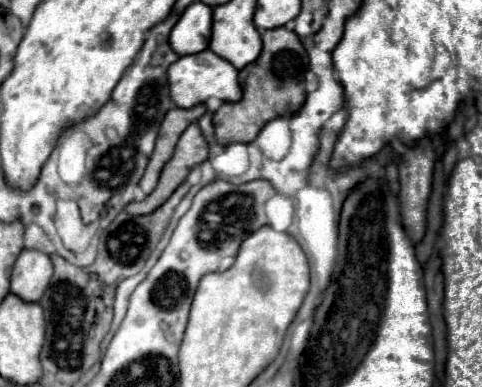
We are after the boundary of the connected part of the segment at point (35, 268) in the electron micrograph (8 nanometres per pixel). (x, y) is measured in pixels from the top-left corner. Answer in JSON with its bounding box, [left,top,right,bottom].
[11,249,53,301]

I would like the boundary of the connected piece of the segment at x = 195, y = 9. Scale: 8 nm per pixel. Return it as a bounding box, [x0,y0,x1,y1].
[169,1,213,55]

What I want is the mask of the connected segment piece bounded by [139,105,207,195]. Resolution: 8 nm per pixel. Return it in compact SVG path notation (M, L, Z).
M195 105L191 109L173 107L171 111L167 111L167 115L165 115L161 127L159 127L159 137L157 137L157 143L155 143L155 151L153 151L153 155L147 163L147 169L145 169L145 173L139 181L139 187L143 189L145 195L149 195L155 189L155 185L159 181L159 173L161 173L163 165L171 159L179 135L191 123L195 123L205 111L207 111L205 105Z

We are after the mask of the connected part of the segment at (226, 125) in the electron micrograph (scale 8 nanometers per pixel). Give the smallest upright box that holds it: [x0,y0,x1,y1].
[213,29,309,145]

